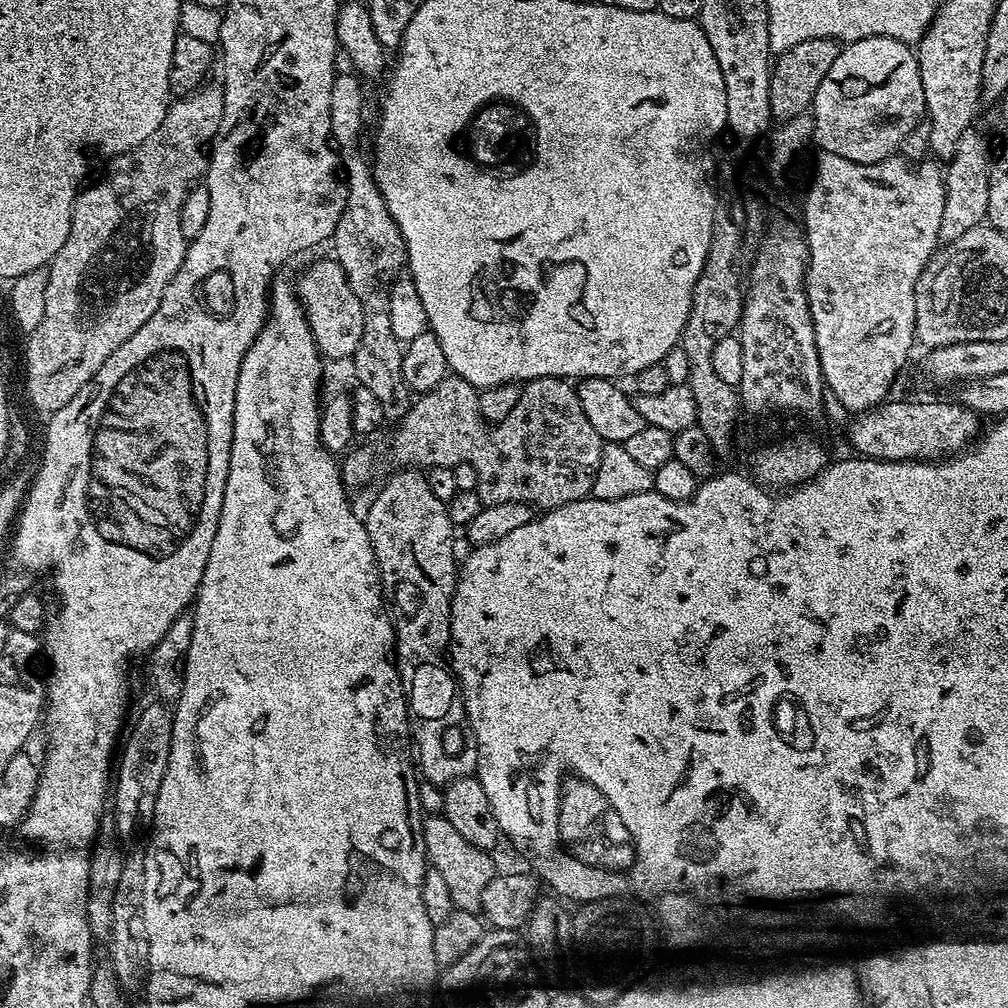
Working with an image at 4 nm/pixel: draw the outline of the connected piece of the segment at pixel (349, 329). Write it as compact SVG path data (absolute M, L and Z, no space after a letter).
M334 258L314 261L298 279L298 295L321 357L329 361L351 358L362 338L363 308L350 288L342 266Z

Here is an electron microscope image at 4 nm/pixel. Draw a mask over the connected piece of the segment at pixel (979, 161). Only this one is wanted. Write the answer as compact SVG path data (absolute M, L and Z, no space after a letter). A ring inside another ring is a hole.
M975 127L967 128L958 140L958 150L949 161L944 174L944 205L942 206L941 241L962 238L966 230L985 223L990 206L990 174L993 157L988 156L988 140Z

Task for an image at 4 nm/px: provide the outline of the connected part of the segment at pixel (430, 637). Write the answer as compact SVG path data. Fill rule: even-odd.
M404 466L399 470L401 472L394 473L381 486L380 493L373 498L368 513L363 513L362 519L370 534L370 546L374 546L380 585L384 588L386 604L392 618L394 659L408 698L408 727L410 740L418 757L418 772L425 781L443 786L463 776L473 775L478 762L476 739L468 725L464 698L459 691L454 690L454 677L446 667L448 646L452 643L452 595L458 575L458 556L456 560L456 548L452 545L454 525L448 517L447 503L434 498L430 486L426 486L424 472L412 466Z

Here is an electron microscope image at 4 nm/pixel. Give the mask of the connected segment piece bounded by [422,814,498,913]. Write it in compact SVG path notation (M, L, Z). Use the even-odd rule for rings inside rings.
M442 814L425 815L422 827L427 863L436 868L446 881L453 909L479 913L482 890L486 890L486 882L498 874L498 868L492 861L493 853L478 846L470 846L470 842L466 842L466 838L462 838L462 834L458 834L458 830L454 830L453 824Z

